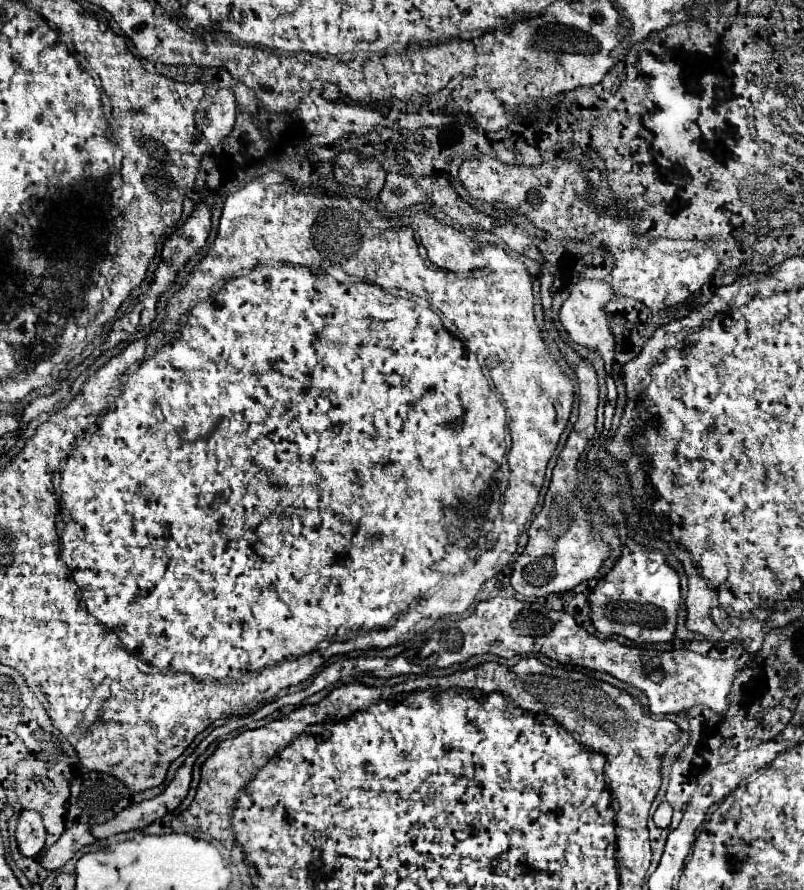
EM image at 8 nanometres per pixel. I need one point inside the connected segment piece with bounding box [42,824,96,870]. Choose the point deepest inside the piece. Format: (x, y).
(75, 838)

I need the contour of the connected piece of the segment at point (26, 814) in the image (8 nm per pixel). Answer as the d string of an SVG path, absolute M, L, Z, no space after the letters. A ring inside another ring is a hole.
M22 810L18 828L16 828L16 840L20 846L20 852L24 856L36 856L46 842L46 830L42 816L34 810Z

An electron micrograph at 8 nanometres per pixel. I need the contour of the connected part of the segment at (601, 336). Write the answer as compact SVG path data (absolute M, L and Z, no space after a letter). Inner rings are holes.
M588 278L578 280L578 284L572 288L568 300L560 308L560 320L574 342L594 348L594 350L608 348L608 344L614 346L614 342L606 342L606 340L614 340L614 334L610 328L610 320L606 318L606 312L604 312L606 304L614 296L616 294L614 294L614 290L610 290L610 284L606 280L588 280Z

